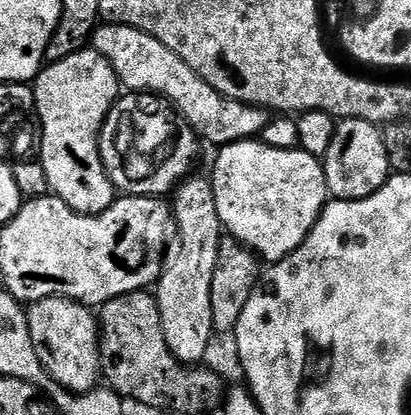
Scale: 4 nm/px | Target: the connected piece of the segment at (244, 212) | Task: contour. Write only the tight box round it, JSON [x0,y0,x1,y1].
[209,138,329,265]

